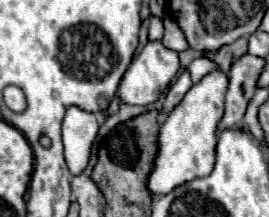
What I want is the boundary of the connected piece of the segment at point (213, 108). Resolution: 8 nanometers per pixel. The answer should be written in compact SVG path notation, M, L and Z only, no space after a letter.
M214 69L198 83L194 83L184 99L172 109L172 113L160 127L160 157L156 157L156 169L148 177L148 189L152 189L154 195L170 193L174 187L186 181L212 173L216 161L218 123L224 117L226 89L228 73L222 69Z

